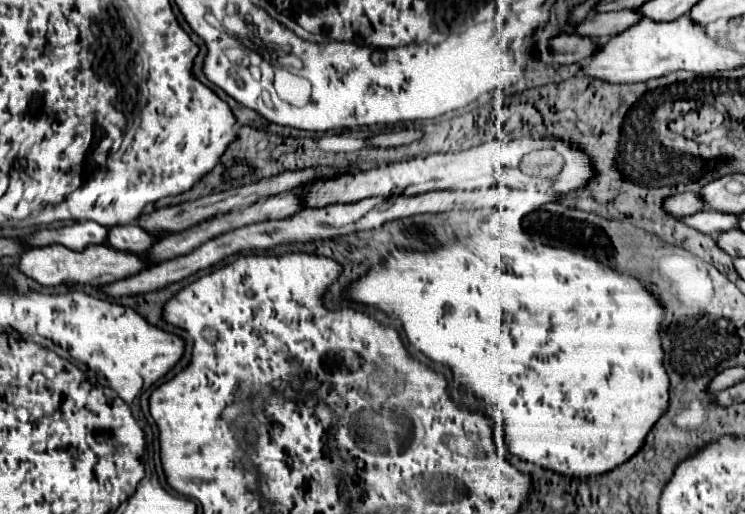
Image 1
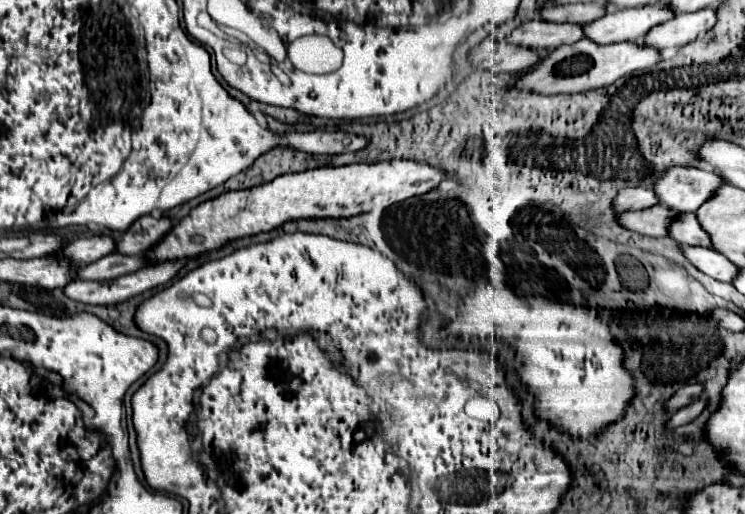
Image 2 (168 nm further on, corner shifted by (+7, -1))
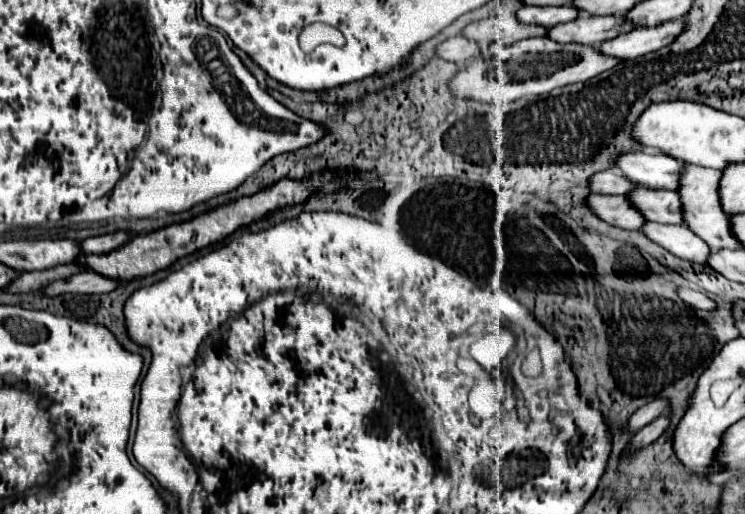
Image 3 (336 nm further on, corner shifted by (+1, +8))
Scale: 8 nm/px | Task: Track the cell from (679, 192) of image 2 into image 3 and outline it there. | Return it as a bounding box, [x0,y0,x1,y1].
[613,150,683,190]

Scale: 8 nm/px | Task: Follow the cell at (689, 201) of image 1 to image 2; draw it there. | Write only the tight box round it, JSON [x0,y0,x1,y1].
[617,187,661,211]

